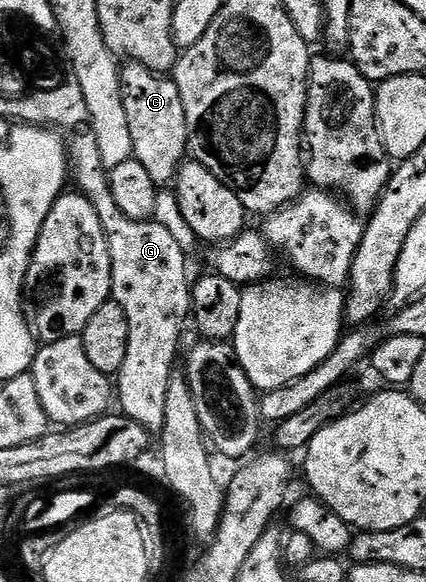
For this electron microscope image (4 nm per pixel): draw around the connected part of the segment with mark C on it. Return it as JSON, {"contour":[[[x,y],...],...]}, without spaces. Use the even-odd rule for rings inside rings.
{"contour":[[[127,61],[121,67],[122,99],[124,112],[128,115],[128,132],[132,132],[133,161],[144,164],[148,176],[152,176],[154,185],[159,188],[173,187],[178,181],[178,169],[187,161],[190,141],[188,140],[188,124],[184,116],[184,100],[180,100],[180,88],[176,88],[173,77],[157,74],[139,62]]]}

